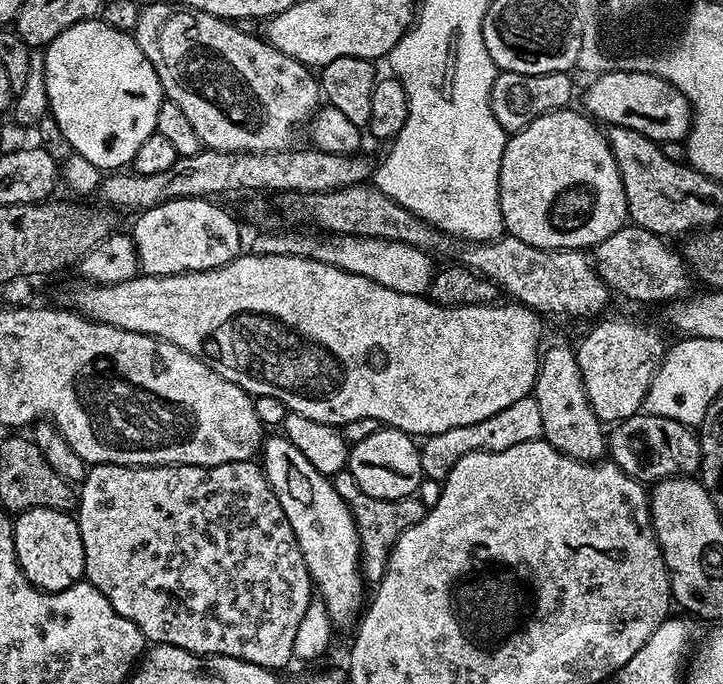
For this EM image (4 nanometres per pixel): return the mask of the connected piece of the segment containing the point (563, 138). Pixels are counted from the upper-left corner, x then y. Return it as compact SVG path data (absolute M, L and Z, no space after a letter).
M569 106L559 108L550 114L542 114L530 122L521 132L511 133L502 154L502 166L500 167L500 205L502 206L502 218L509 236L516 236L522 242L539 248L571 248L573 250L592 250L610 234L614 234L620 228L625 227L629 219L628 203L626 202L626 190L622 186L622 174L618 170L618 162L612 153L612 147L608 145L607 135L602 131L601 125L583 111Z

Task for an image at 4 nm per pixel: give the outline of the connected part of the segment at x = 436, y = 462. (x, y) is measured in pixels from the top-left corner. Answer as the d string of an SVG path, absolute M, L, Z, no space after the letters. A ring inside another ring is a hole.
M524 397L514 402L513 406L508 406L498 414L482 419L481 422L458 426L443 431L442 434L427 437L419 447L424 477L429 481L442 482L457 462L468 453L501 452L521 442L537 440L542 435L542 416L535 397Z

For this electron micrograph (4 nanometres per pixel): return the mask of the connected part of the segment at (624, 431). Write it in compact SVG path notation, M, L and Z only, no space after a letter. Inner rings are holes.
M647 410L619 421L607 433L611 463L617 464L627 476L641 482L667 480L670 476L687 476L700 471L700 442L693 429L674 418L651 416Z

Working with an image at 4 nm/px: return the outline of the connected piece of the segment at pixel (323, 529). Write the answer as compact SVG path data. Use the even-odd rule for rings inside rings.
M283 434L269 435L265 439L262 445L263 456L264 473L282 510L286 510L286 518L298 538L302 558L306 562L308 572L312 575L312 582L319 599L324 601L333 625L340 626L348 623L351 625L361 615L362 605L366 600L366 592L364 596L366 581L360 574L360 539L348 503L340 497L338 490L334 490L331 479L314 470L314 466L310 466L310 462L306 462L304 455L298 451L298 446L291 444Z

